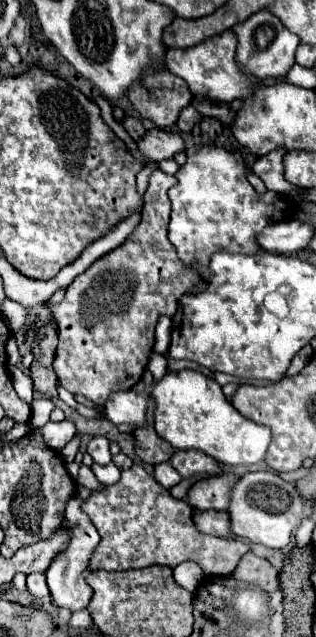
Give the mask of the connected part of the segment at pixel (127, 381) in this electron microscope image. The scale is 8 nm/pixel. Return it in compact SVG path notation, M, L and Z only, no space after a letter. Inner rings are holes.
M154 171L144 193L144 209L142 223L134 229L134 233L124 241L124 245L106 253L98 261L94 261L88 271L78 275L72 281L72 287L66 289L64 299L50 307L54 319L58 321L58 349L54 359L54 371L58 375L58 383L66 387L70 393L80 393L96 405L104 405L108 395L114 391L126 391L134 387L148 365L152 347L154 347L154 327L158 317L172 317L178 309L178 299L190 291L198 281L202 281L200 273L182 261L178 261L176 249L168 241L168 189L176 185L174 175L166 175L164 171Z

